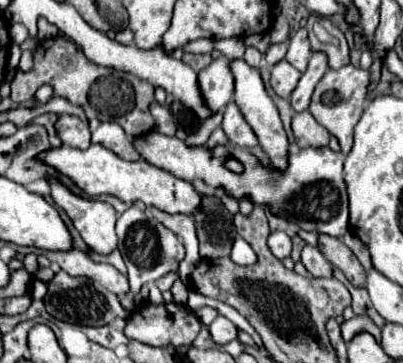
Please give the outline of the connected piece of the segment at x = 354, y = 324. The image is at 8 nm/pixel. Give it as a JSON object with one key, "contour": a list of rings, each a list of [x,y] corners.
{"contour":[[[353,316],[351,320],[343,322],[341,324],[341,334],[343,334],[343,340],[349,342],[353,336],[357,336],[359,332],[369,332],[377,342],[379,342],[379,334],[381,334],[381,328],[375,326],[375,322],[369,318],[369,316]]]}

